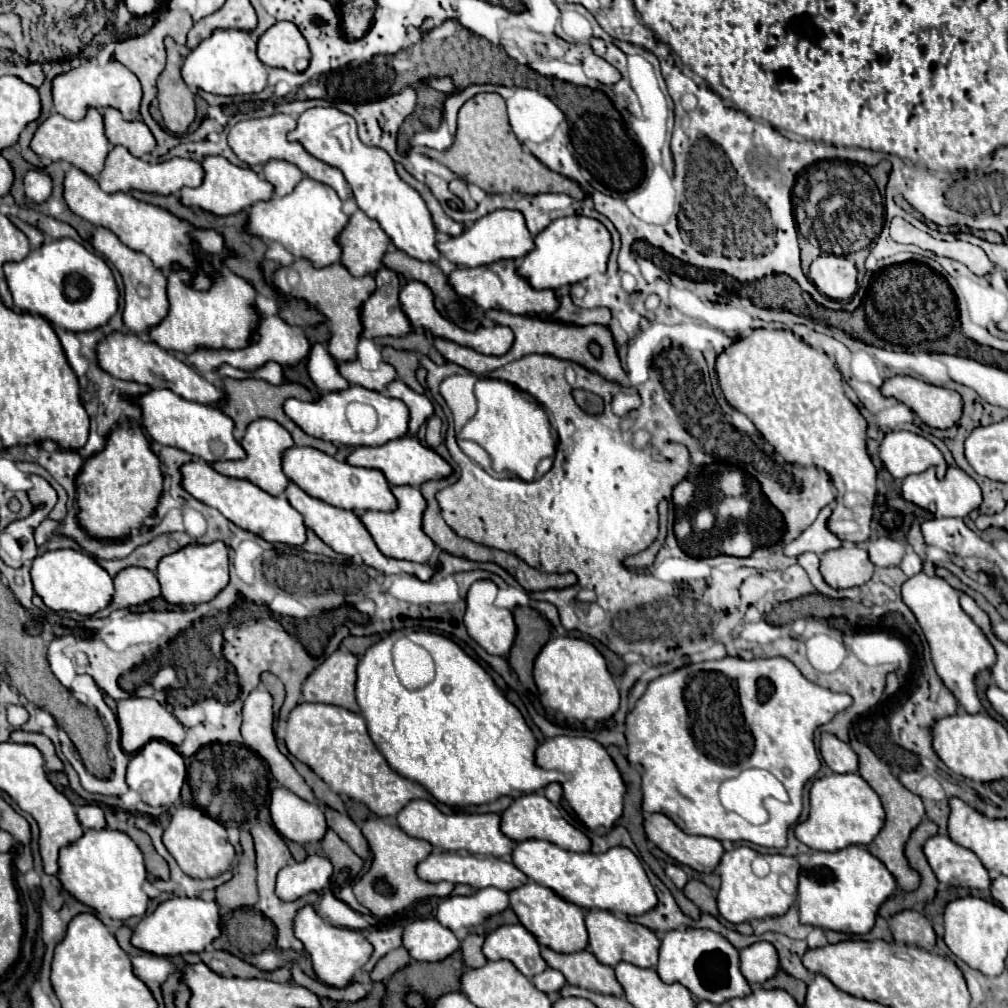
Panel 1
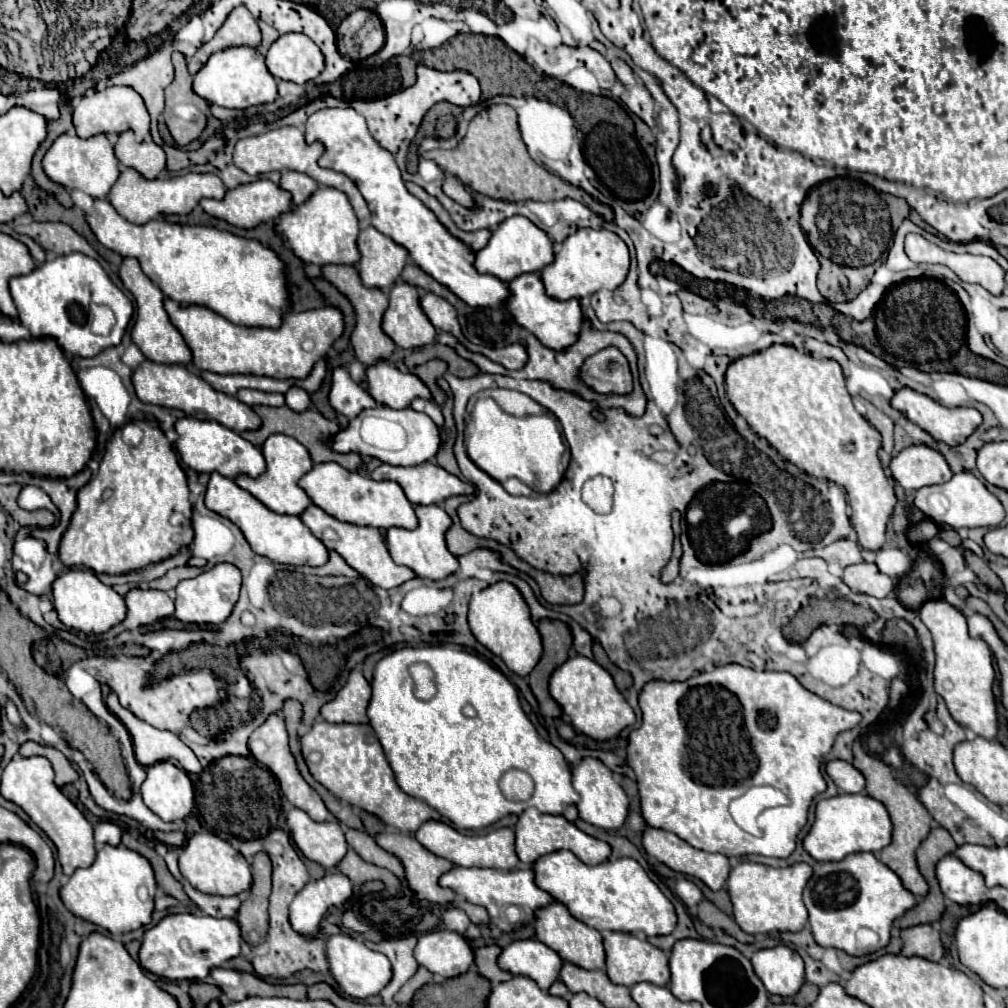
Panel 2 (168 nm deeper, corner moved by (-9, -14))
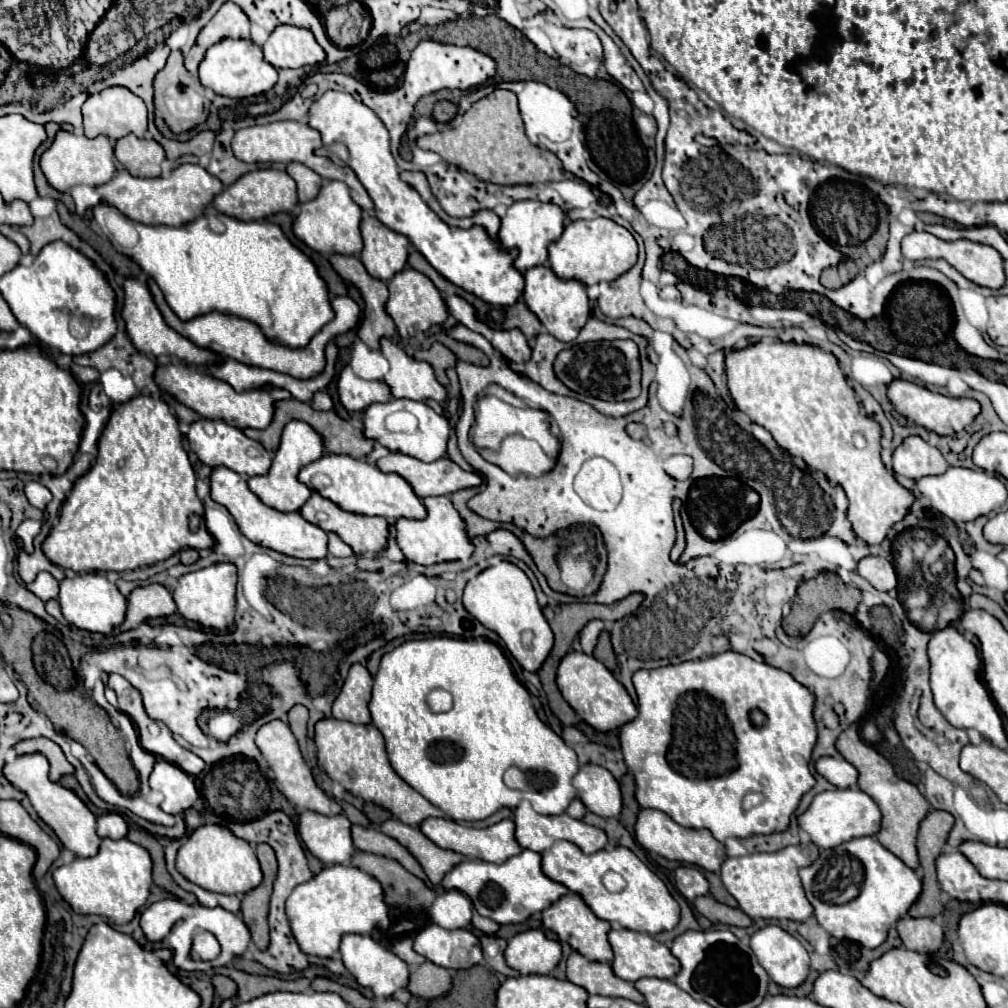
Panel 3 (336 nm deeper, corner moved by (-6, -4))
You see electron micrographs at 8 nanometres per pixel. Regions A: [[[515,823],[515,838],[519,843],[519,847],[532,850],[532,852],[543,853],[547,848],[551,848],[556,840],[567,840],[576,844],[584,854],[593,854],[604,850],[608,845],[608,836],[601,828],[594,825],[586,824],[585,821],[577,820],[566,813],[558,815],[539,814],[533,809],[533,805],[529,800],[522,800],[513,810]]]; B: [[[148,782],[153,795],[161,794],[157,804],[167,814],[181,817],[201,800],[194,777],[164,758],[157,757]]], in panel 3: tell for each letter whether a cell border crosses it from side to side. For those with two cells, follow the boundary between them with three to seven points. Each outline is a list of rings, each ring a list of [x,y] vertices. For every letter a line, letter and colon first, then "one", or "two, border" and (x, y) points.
A: one
B: one

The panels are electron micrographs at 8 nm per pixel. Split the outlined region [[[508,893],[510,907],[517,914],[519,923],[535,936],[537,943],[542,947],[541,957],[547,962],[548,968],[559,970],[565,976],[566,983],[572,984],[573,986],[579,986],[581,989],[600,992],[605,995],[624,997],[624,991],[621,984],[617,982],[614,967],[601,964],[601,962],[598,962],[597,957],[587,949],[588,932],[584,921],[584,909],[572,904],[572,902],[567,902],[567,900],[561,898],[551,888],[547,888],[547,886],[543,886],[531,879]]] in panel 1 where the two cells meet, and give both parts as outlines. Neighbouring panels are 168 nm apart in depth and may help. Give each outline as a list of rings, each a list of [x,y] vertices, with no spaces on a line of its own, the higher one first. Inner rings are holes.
[[[531,879],[508,893],[510,907],[517,914],[519,923],[535,936],[540,947],[551,948],[555,952],[565,954],[587,949],[588,932],[584,921],[584,909],[567,902],[551,888]]]
[[[542,947],[541,957],[547,962],[548,968],[559,970],[565,976],[566,983],[605,995],[624,997],[614,967],[598,962],[589,949],[565,954]]]

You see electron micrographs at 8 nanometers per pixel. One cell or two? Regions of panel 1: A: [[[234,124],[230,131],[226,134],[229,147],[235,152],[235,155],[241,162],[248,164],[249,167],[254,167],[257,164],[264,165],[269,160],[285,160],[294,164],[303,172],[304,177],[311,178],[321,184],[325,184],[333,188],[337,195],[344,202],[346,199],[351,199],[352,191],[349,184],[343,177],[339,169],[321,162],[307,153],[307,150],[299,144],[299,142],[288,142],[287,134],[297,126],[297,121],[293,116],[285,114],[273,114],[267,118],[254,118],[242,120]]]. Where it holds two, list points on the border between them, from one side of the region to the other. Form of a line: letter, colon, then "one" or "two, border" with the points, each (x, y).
A: one

